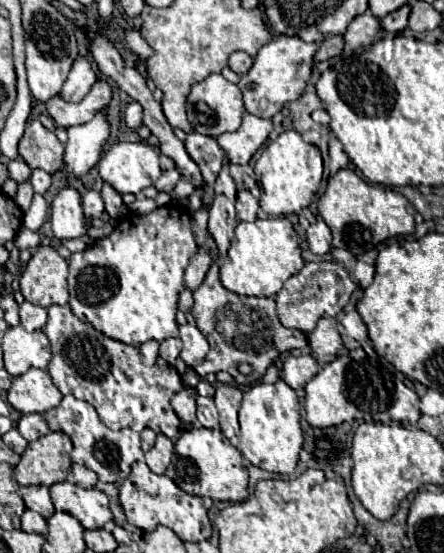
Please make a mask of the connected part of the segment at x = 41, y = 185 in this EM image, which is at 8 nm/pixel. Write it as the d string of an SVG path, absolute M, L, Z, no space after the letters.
M33 170L31 184L33 184L33 190L35 192L45 194L49 190L49 186L51 186L51 174L45 172L45 170Z

